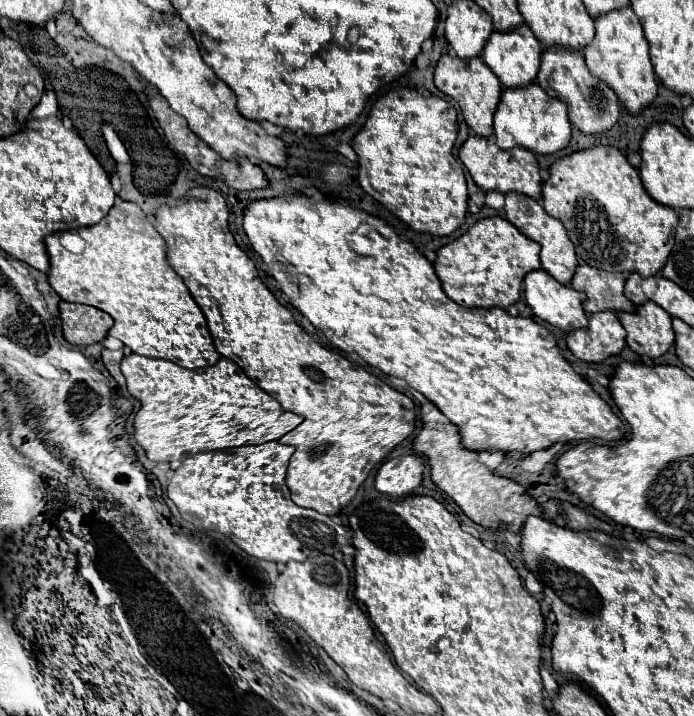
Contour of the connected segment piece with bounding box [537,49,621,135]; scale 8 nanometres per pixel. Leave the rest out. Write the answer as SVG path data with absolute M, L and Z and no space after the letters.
M545 49L537 85L567 105L569 121L585 135L605 133L619 119L621 109L619 101L615 101L615 93L611 93L611 89L607 89L607 85L603 85L597 77L591 77L591 73L587 73L581 53L571 53L567 49Z

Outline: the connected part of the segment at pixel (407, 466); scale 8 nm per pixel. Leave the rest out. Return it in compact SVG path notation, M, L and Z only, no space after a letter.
M415 455L393 457L381 463L375 475L377 491L389 495L391 499L403 499L413 495L421 485L423 461Z

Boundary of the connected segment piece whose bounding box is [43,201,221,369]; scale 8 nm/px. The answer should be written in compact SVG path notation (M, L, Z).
M117 201L107 217L103 217L97 225L47 235L43 243L49 255L47 281L51 289L63 301L85 303L109 313L115 321L115 325L109 329L109 335L117 337L133 353L167 359L185 369L203 369L219 361L221 355L213 347L207 321L199 305L193 301L183 279L167 263L163 237L159 237L139 205L131 201Z

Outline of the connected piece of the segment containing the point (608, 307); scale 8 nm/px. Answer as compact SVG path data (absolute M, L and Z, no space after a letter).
M589 265L577 267L573 275L571 287L577 291L583 291L587 295L587 301L583 303L583 309L587 315L599 313L599 311L625 311L635 313L635 305L627 301L623 295L625 275L623 273L607 273L593 269Z

